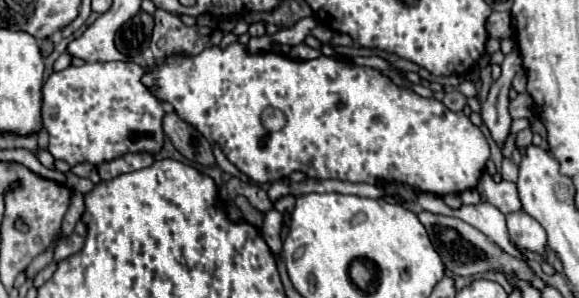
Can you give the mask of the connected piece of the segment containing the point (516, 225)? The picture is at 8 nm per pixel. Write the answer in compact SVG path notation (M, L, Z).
M515 211L507 215L507 227L509 227L509 237L519 249L527 249L533 253L539 253L541 257L547 257L547 233L531 215L523 211Z

